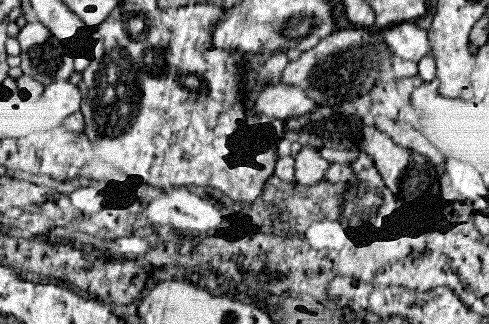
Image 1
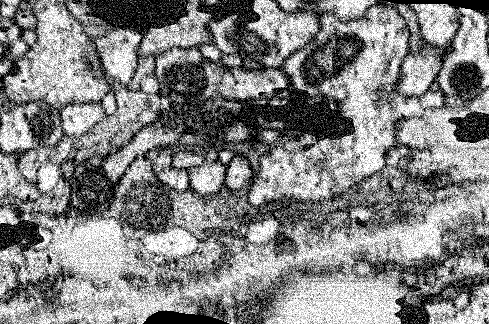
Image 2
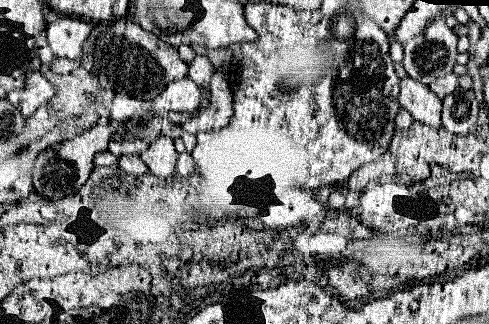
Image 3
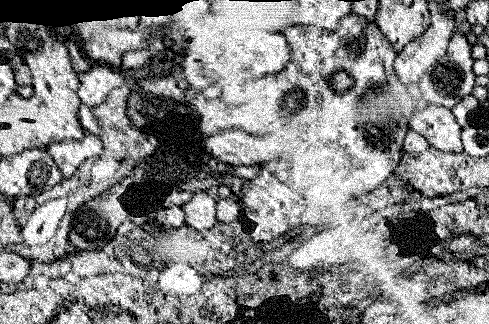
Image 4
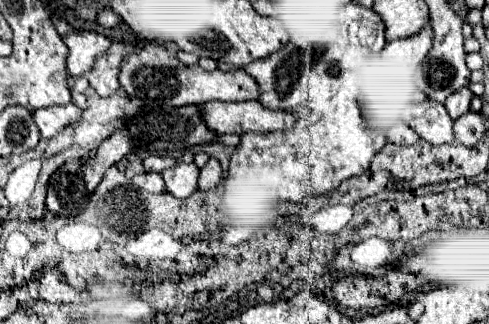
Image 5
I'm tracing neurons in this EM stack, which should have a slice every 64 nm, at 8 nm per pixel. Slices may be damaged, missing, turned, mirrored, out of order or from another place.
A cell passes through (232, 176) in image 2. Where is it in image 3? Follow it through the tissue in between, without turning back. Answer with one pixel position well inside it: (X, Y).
(186, 164)

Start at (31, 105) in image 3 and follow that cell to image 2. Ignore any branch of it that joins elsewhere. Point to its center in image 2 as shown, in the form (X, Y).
(79, 119)

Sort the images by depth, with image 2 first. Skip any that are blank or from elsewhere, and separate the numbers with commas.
2, 5, 4, 1, 3

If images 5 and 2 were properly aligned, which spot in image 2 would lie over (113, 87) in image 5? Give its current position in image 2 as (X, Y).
(136, 78)

